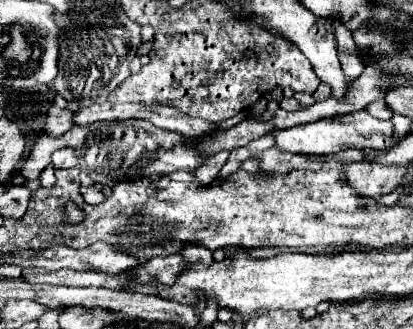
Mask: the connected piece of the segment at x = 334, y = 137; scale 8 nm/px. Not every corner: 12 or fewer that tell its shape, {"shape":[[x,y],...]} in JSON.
{"shape":[[365,109],[273,127],[275,147],[301,155],[389,149],[393,123]]}

